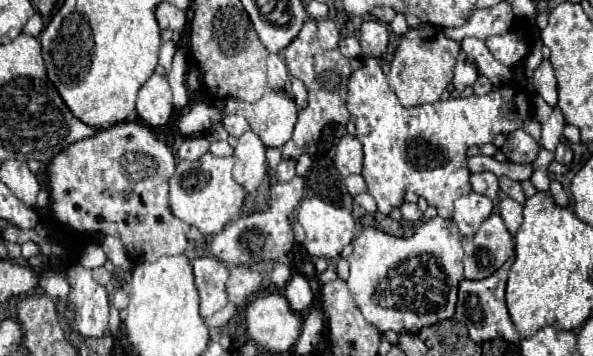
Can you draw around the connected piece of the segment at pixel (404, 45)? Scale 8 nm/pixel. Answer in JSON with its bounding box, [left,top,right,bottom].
[388,27,460,107]

